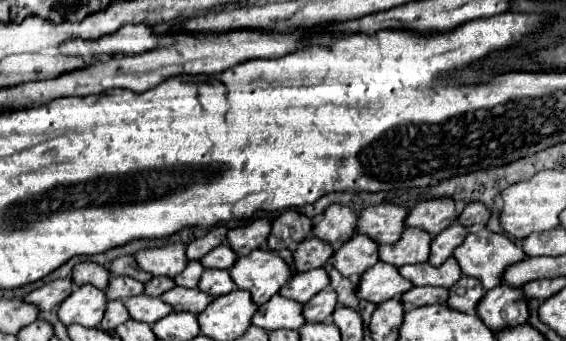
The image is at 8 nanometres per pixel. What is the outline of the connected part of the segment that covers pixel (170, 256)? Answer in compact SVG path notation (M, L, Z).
M169 244L161 248L147 248L135 254L137 266L143 272L149 272L151 276L169 276L173 278L175 274L183 272L187 266L187 256L185 256L185 244Z

